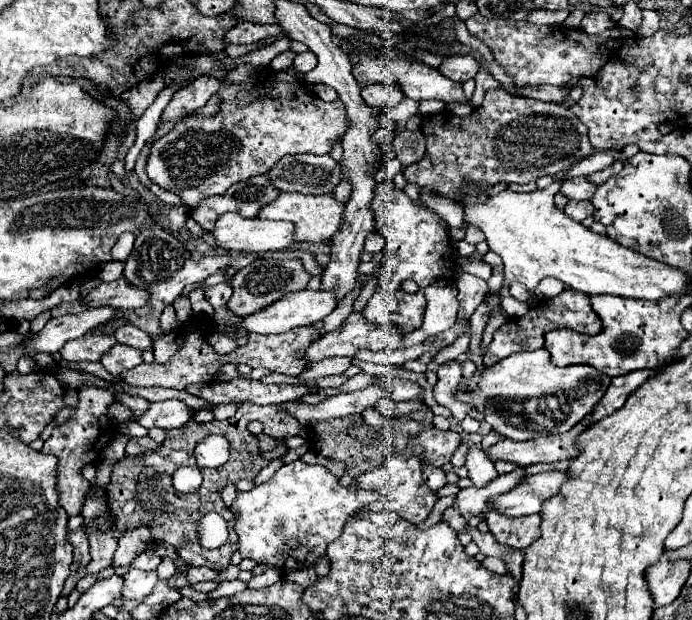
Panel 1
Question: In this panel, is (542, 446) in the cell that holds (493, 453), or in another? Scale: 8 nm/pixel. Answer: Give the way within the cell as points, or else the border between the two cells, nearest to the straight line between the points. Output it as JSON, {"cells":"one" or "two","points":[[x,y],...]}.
{"cells":"one","points":[[518,454]]}

